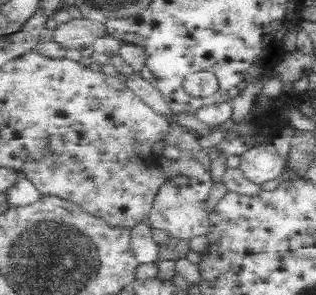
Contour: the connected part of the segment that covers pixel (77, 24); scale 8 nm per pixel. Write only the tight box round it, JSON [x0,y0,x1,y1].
[53,18,106,50]

